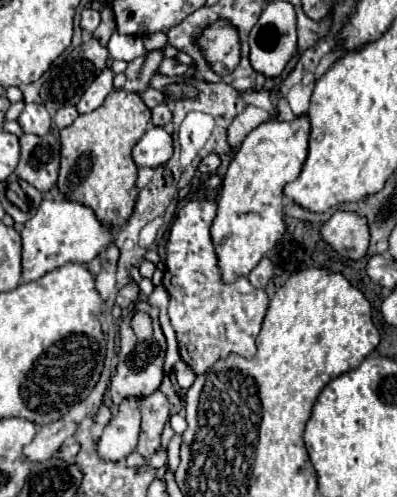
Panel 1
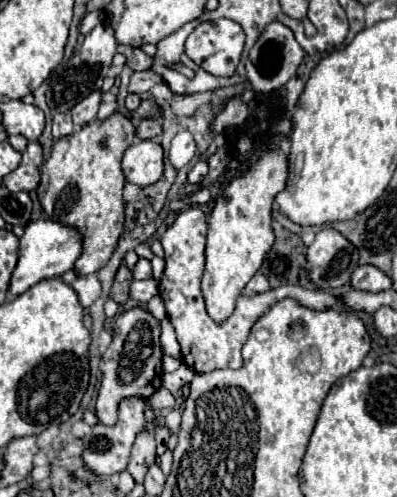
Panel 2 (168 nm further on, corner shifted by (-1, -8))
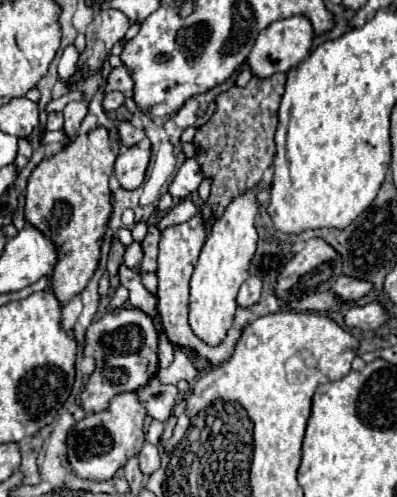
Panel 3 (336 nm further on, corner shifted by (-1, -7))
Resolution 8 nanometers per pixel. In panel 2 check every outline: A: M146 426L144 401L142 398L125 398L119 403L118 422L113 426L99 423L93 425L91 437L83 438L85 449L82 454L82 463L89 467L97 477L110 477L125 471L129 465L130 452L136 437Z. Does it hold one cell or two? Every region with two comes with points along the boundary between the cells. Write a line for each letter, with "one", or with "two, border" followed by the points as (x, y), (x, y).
A: one

